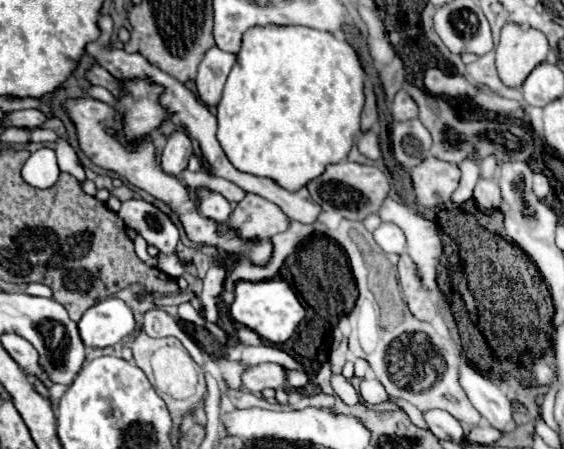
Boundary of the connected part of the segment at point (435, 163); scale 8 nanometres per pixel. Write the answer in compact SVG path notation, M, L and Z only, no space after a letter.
M433 156L425 158L411 172L417 202L427 208L445 204L453 194L453 190L457 188L459 178L461 178L461 170L455 164L437 160Z

